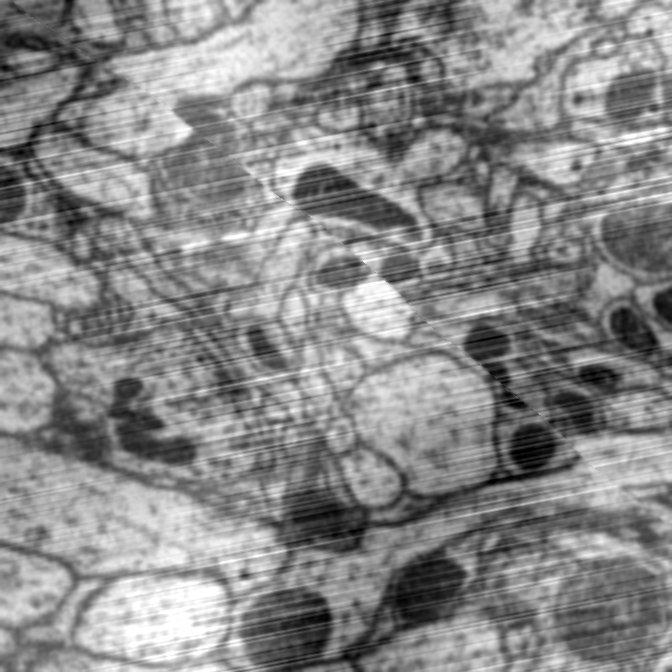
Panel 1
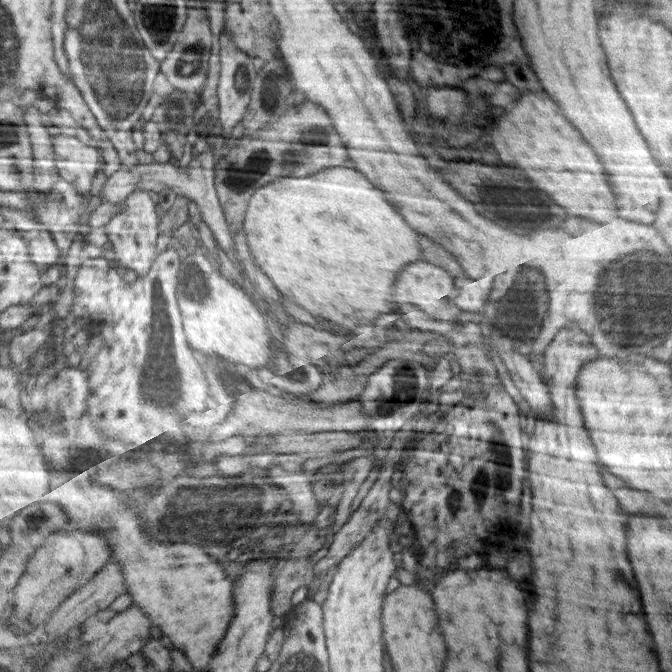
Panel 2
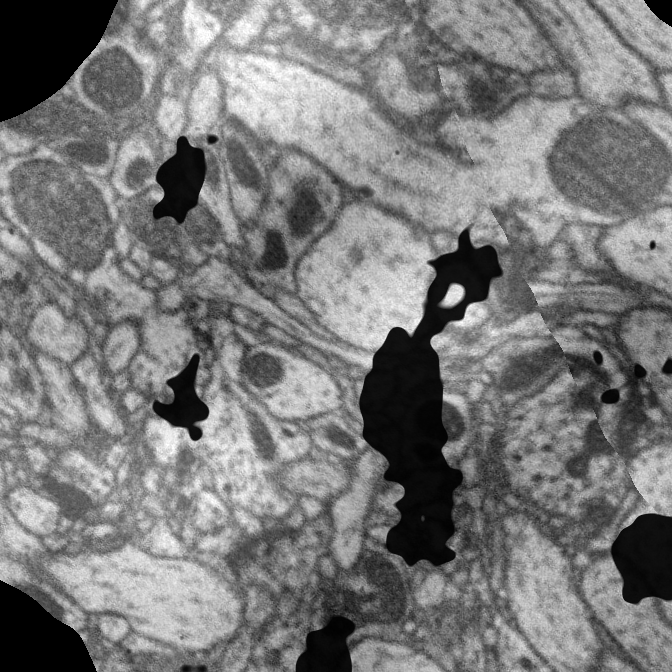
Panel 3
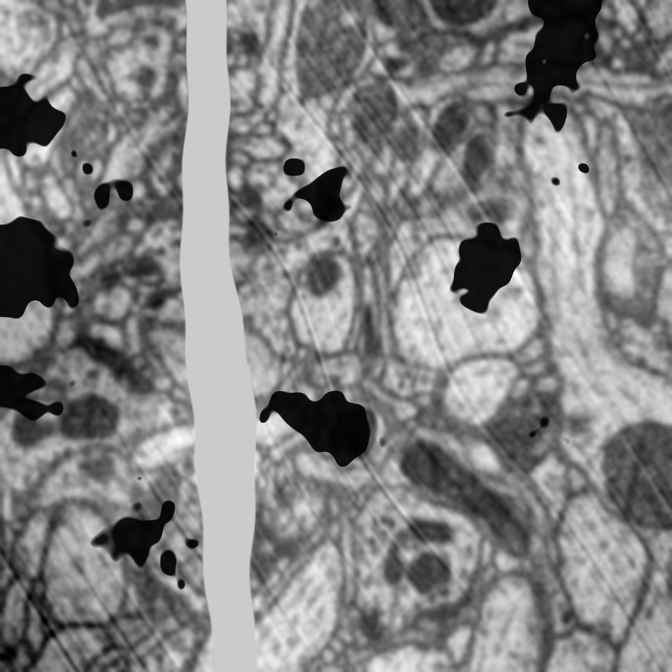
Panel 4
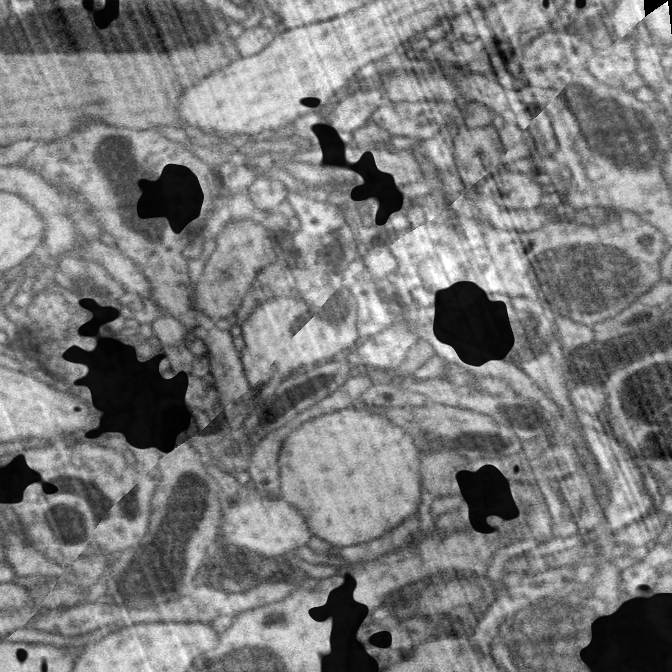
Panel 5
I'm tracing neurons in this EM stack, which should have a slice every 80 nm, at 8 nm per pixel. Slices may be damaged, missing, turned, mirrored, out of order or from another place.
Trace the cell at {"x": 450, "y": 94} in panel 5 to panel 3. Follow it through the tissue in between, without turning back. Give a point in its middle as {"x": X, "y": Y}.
{"x": 35, "y": 512}

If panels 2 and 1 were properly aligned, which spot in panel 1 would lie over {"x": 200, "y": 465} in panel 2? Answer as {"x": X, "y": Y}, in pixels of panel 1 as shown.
{"x": 242, "y": 148}

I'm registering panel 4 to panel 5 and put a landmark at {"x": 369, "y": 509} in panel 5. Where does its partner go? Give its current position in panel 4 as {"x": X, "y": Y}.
{"x": 501, "y": 303}

